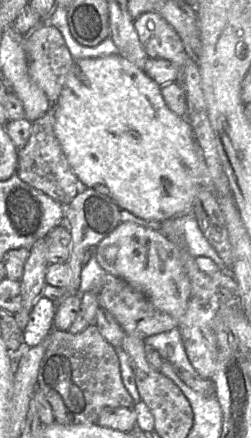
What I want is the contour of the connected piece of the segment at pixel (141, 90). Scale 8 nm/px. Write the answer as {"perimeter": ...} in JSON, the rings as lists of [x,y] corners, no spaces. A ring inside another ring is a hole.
{"perimeter":[[[119,54],[98,58],[74,60],[65,79],[55,107],[55,135],[66,155],[68,163],[80,182],[80,186],[93,188],[111,197],[120,209],[125,209],[135,216],[147,221],[163,222],[175,217],[191,214],[193,205],[202,186],[210,187],[209,171],[204,154],[198,145],[188,119],[177,115],[167,106],[161,93],[161,86],[149,77],[144,70]]]}

